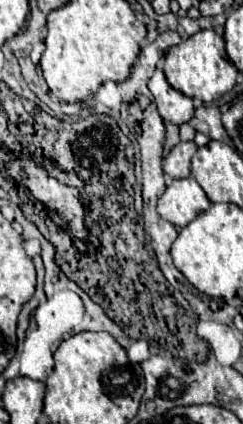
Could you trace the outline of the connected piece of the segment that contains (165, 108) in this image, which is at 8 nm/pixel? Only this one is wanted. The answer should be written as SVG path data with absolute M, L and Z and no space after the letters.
M157 69L149 81L149 91L153 93L155 97L155 103L157 103L157 109L159 109L159 115L163 117L163 121L167 123L175 123L175 125L183 125L191 119L191 113L195 113L195 107L193 107L193 101L183 95L181 91L173 89L163 71Z

